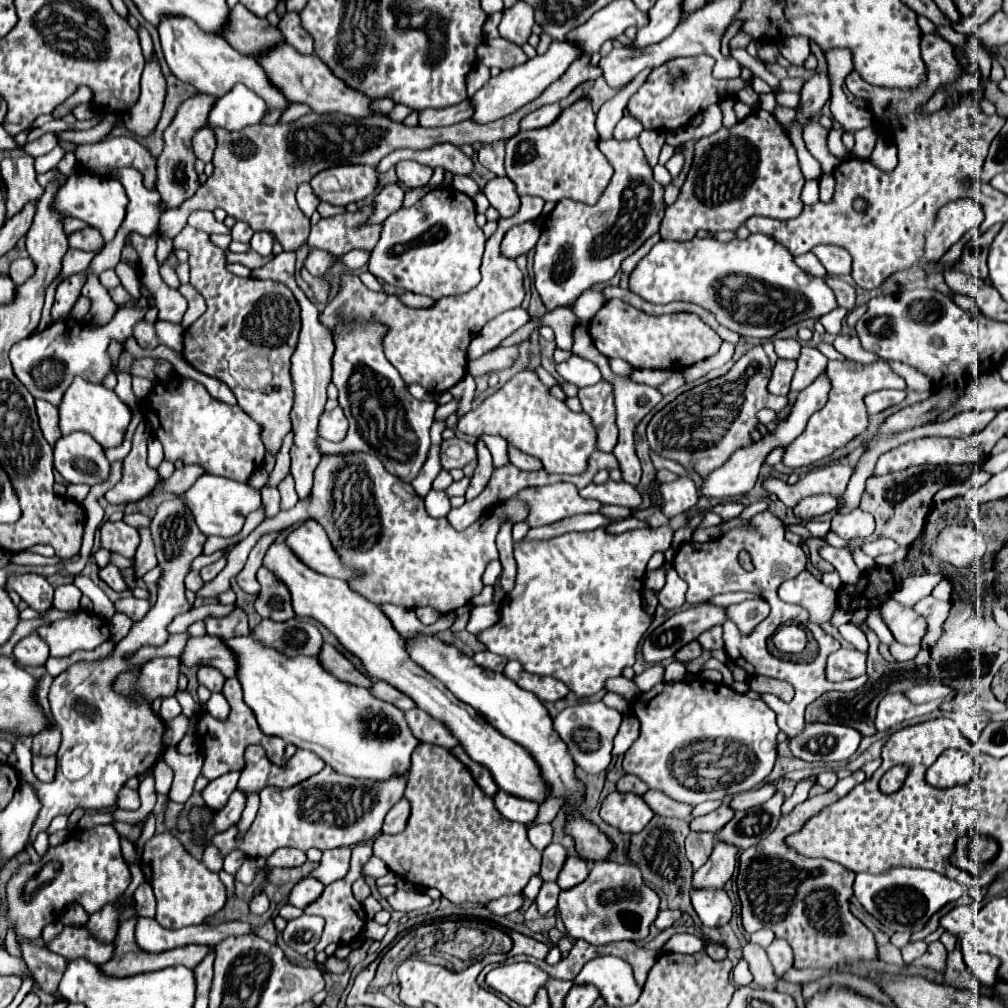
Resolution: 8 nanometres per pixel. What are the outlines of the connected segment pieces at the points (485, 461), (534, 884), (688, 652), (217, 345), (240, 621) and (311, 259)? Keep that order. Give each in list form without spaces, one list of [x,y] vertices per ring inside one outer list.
[[[476,440],[476,454],[478,454],[478,466],[474,470],[470,488],[466,492],[466,500],[476,498],[484,490],[484,486],[488,484],[488,478],[492,474],[492,456],[490,456],[490,450],[486,448],[486,444],[482,440]]]
[[[534,876],[528,884],[526,884],[526,888],[524,888],[524,896],[528,898],[528,900],[536,900],[536,896],[538,896],[538,892],[540,892],[540,886],[544,884],[544,880],[540,878],[540,876]]]
[[[690,642],[690,646],[680,648],[680,650],[676,652],[676,658],[678,658],[680,662],[688,662],[688,660],[698,658],[700,654],[702,654],[702,646],[700,646],[698,642]]]
[[[186,226],[176,238],[176,248],[184,248],[190,258],[190,284],[204,296],[206,312],[186,330],[184,334],[184,358],[196,370],[218,378],[224,382],[236,396],[238,406],[264,426],[264,446],[267,452],[276,455],[282,445],[282,438],[290,432],[290,410],[294,404],[294,384],[290,376],[290,358],[298,344],[300,332],[300,306],[292,292],[274,280],[256,280],[240,278],[226,270],[226,254],[222,248],[214,246],[208,240],[208,234]]]
[[[236,606],[228,616],[224,618],[214,618],[208,616],[206,620],[206,630],[212,636],[224,636],[224,638],[232,638],[232,636],[248,636],[250,628],[248,628],[248,616],[244,614],[244,610],[240,606]]]
[[[310,250],[304,266],[312,276],[324,276],[332,262],[334,262],[332,254],[324,254],[324,250]]]

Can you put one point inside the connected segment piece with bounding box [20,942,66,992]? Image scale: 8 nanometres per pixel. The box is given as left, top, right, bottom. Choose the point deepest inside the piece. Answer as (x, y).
(47, 966)

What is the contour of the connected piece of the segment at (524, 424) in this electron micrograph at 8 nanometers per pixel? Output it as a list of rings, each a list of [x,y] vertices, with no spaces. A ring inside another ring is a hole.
[[[522,370],[512,376],[498,392],[460,418],[456,428],[474,438],[484,434],[502,436],[510,446],[530,456],[552,456],[552,460],[564,460],[564,466],[570,466],[570,474],[584,472],[590,454],[596,450],[596,432],[590,418],[584,412],[572,412],[562,400],[554,398],[532,370]]]

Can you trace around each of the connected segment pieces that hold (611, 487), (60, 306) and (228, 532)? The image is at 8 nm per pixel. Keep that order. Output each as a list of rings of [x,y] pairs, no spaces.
[[[608,480],[604,484],[592,482],[586,488],[582,488],[580,494],[584,498],[592,498],[602,504],[618,504],[618,506],[626,506],[626,508],[636,508],[642,502],[640,494],[634,486],[628,486],[626,482],[614,482],[614,480]]]
[[[80,272],[80,274],[74,274],[66,280],[60,282],[58,290],[56,290],[56,302],[52,306],[52,320],[58,322],[58,320],[66,320],[76,298],[80,296],[80,290],[86,282],[86,274]]]
[[[204,474],[204,478],[198,478],[196,484],[184,494],[184,498],[186,498],[188,508],[192,510],[192,514],[196,518],[198,528],[206,536],[222,536],[222,538],[236,536],[242,530],[246,516],[250,512],[258,510],[262,504],[258,490],[250,488],[248,484],[220,478],[214,474]]]

